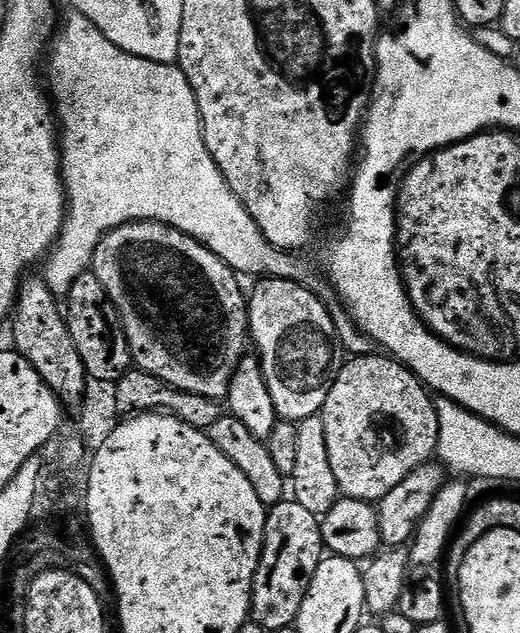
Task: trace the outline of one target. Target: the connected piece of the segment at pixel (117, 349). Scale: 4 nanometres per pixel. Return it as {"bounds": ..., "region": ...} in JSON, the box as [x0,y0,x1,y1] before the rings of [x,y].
{"bounds":[65,272,132,384],"region":[[[94,272],[83,274],[73,284],[69,296],[65,300],[65,317],[67,327],[73,336],[73,344],[77,344],[77,352],[81,352],[81,360],[87,369],[88,379],[114,384],[121,376],[132,369],[131,349],[125,334],[123,321],[105,288],[101,288],[101,280],[97,280]]]}

